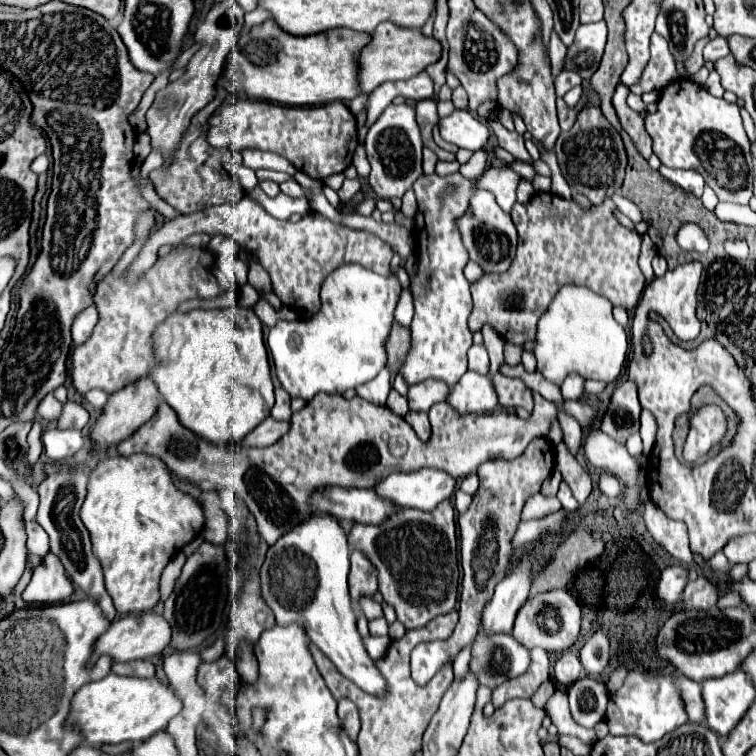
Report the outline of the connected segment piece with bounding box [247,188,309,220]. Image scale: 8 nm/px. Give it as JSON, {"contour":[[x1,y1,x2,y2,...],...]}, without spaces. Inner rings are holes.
{"contour":[[251,190,247,192,249,198,253,198,257,204,261,204,273,218,279,218,279,220,289,220,291,214,305,214,309,210,309,204,307,200,295,200,295,198,287,198,287,196,277,196,277,198,269,198,265,196,263,192,257,192]]}

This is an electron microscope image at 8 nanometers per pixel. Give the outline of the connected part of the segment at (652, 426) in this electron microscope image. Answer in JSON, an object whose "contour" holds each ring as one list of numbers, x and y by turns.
{"contour":[[643,410,641,412,641,438,643,438,643,454,649,454,653,444,655,444,655,434,657,434,657,422,653,420,653,414]]}

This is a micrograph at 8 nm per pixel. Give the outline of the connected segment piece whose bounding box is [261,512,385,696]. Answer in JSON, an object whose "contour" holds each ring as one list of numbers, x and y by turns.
{"contour":[[313,512,301,526,285,532,267,550,261,566,261,594,273,610,279,626,299,624,307,638,335,664,335,668,369,694,385,694,385,680,363,648,357,632,357,616,347,588,349,546,341,520]]}

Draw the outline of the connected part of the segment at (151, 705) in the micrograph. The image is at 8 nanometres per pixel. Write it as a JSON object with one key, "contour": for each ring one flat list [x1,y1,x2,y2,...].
{"contour":[[107,674,105,678,93,682,93,684,85,684,71,700,71,710,69,710,69,718,65,722,65,726,75,728,81,732,81,736,85,738,83,742,97,748,99,744,119,744,119,742,143,742,147,738,151,738,153,734,157,734,159,730,163,730,169,720,181,710,181,702,179,698,173,694,173,688,163,684,157,678,129,678,129,676,117,676,117,674]]}

